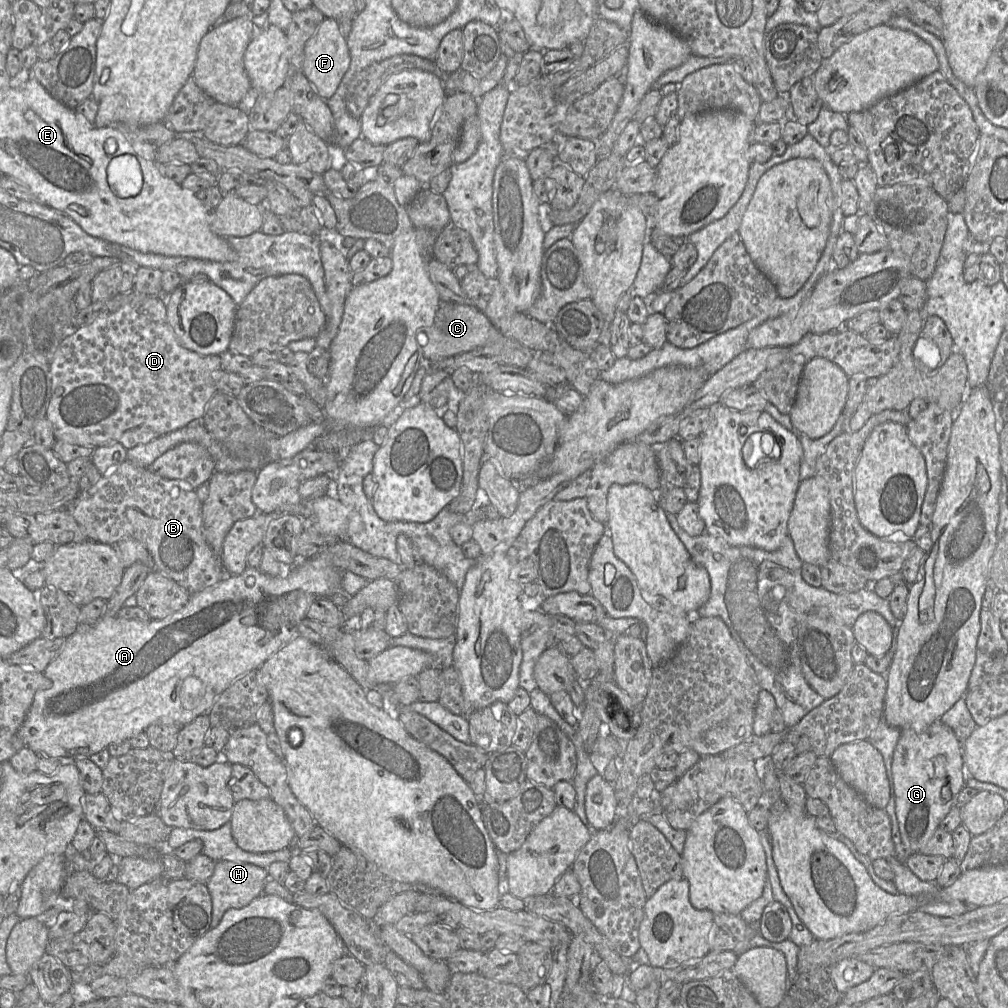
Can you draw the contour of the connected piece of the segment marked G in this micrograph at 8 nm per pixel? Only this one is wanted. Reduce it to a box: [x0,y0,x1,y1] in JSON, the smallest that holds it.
[891,719,966,853]

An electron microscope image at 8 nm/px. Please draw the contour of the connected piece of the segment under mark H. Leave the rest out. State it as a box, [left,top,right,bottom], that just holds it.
[166,821,293,929]

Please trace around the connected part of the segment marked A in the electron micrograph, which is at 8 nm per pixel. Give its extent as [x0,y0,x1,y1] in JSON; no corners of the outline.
[17,558,342,764]

